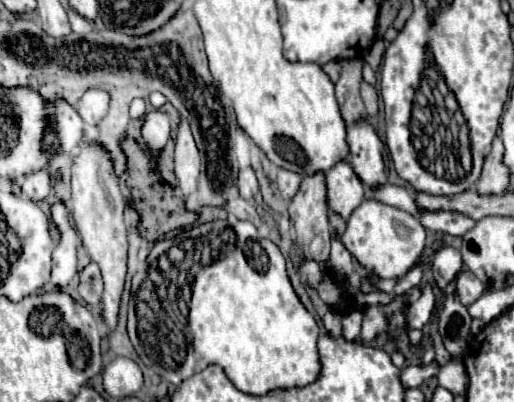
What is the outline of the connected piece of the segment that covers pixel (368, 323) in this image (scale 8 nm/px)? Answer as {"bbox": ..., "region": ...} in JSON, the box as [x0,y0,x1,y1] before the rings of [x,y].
{"bbox":[356,305,388,344],"region":[[[366,305],[362,312],[362,329],[356,340],[368,344],[387,329],[388,320],[386,314],[379,311],[375,305]]]}

